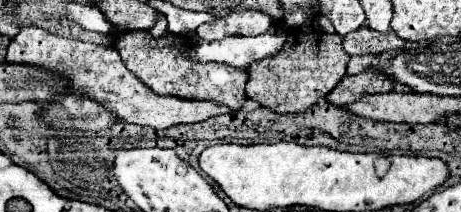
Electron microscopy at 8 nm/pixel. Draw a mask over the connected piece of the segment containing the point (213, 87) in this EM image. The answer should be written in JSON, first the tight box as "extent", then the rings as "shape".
{"extent":[116,31,248,110],"shape":[[[134,31],[134,33],[122,35],[116,43],[116,49],[118,49],[124,65],[142,83],[146,83],[150,89],[154,89],[158,95],[214,101],[220,105],[228,105],[231,110],[240,110],[247,98],[245,86],[248,81],[248,72],[223,63],[193,62],[186,52],[191,43],[192,41],[184,35],[166,33],[162,37],[152,37],[152,33]]]}

